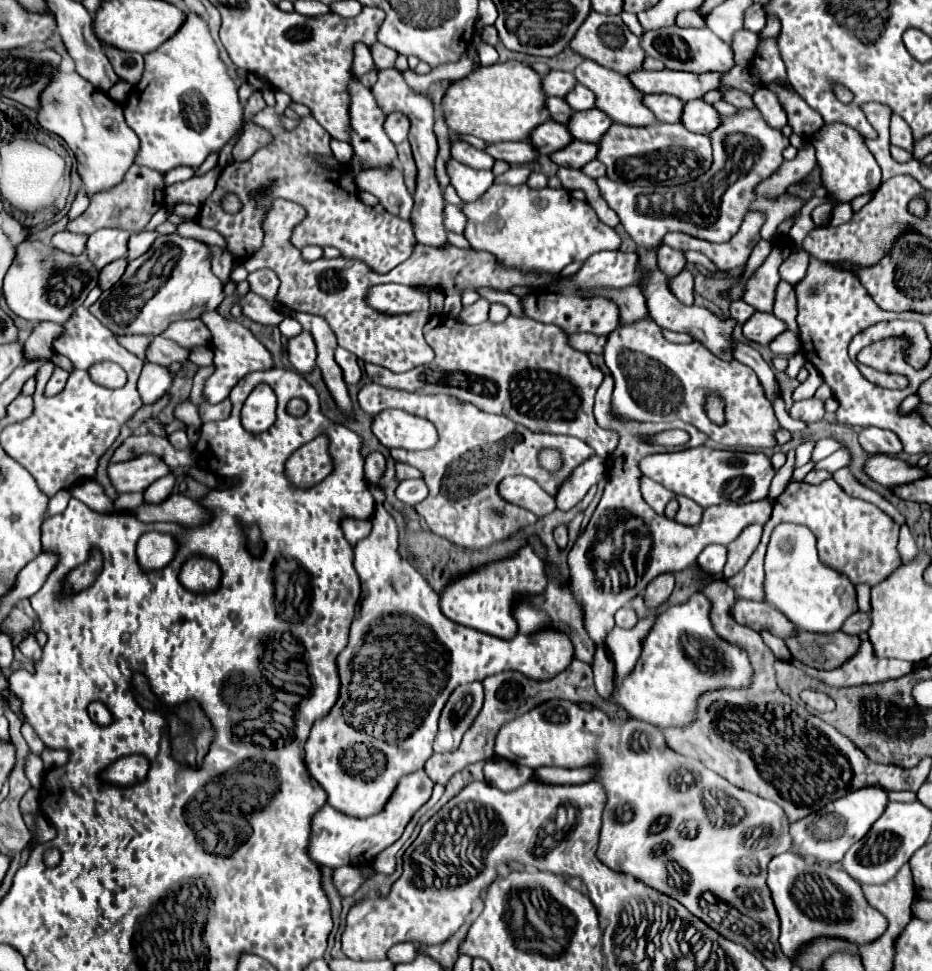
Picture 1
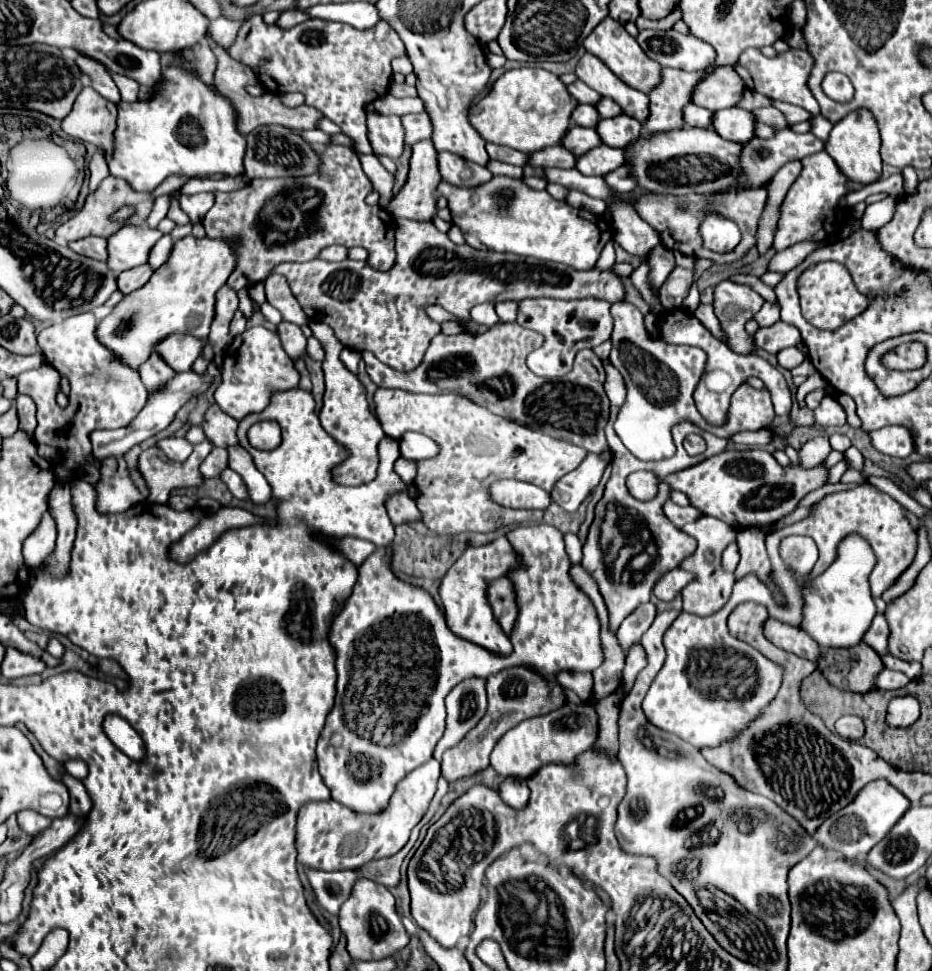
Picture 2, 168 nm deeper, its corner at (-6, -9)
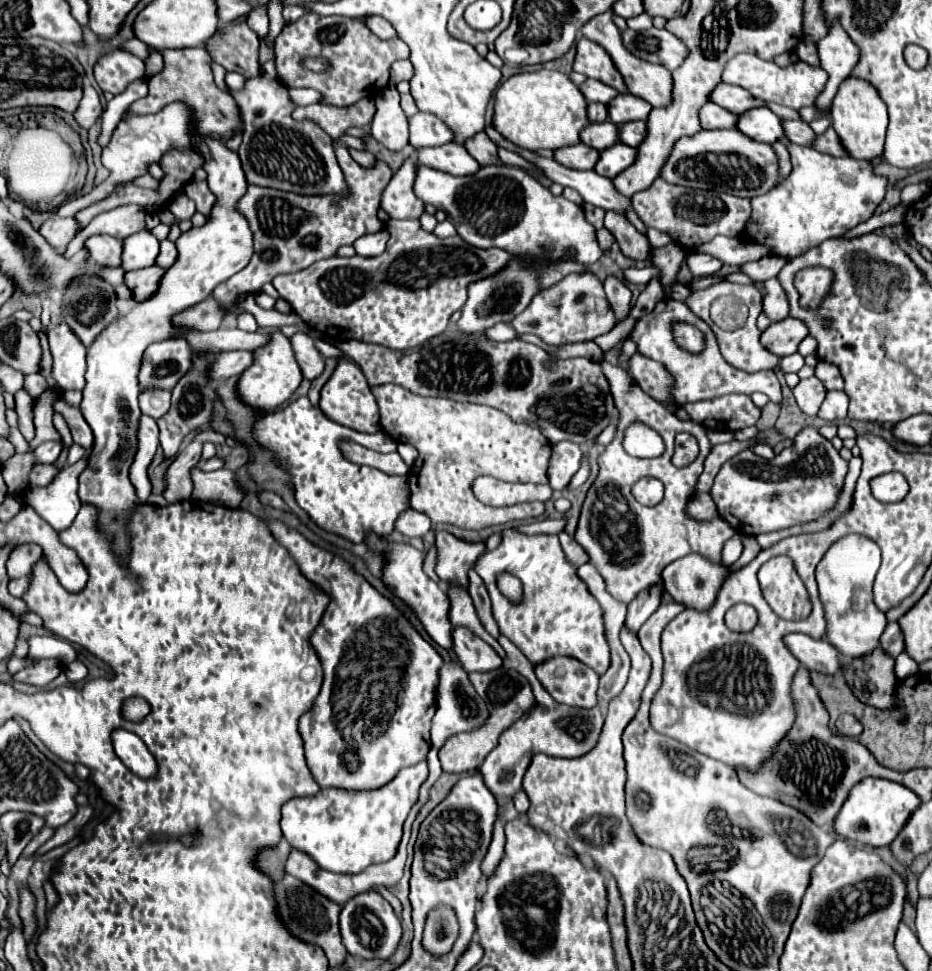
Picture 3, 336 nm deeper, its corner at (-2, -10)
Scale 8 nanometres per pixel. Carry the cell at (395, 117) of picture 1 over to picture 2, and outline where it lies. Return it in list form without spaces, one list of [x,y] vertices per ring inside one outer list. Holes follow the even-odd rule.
[[[416,113],[416,115],[404,115],[402,125],[406,129],[406,143],[414,145],[418,141],[432,137],[432,121],[428,113]]]

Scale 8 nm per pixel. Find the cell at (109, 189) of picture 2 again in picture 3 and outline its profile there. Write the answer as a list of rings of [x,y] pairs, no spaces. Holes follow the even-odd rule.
[[[70,216],[70,218],[46,220],[38,232],[48,240],[48,244],[52,244],[58,250],[64,250],[70,244],[70,240],[80,232],[80,228],[78,228],[78,220]]]

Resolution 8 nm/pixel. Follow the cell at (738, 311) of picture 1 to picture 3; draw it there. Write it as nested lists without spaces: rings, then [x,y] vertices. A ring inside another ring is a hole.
[[[776,278],[764,282],[762,304],[764,304],[764,314],[770,318],[770,322],[780,322],[782,318],[788,316],[788,300]]]

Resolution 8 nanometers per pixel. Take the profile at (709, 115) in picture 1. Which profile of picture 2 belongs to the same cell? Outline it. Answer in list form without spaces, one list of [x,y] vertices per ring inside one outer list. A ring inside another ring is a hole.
[[[730,107],[714,115],[714,129],[724,139],[730,139],[736,143],[748,143],[754,137],[756,117],[752,111],[746,111],[742,107]]]

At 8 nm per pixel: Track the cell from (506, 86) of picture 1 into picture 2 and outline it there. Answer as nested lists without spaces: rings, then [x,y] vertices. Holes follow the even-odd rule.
[[[520,67],[506,71],[492,91],[470,109],[470,123],[486,141],[506,145],[524,153],[534,153],[550,145],[558,145],[572,123],[572,111],[578,101],[568,93],[558,75],[540,67]]]

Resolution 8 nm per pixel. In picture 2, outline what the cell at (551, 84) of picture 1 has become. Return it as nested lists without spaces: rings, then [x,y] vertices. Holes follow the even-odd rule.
[[[576,81],[576,83],[572,83],[572,85],[568,85],[568,91],[578,99],[578,103],[590,103],[590,105],[596,105],[600,99],[602,99],[602,95],[598,95],[594,89],[590,89],[584,81]]]

